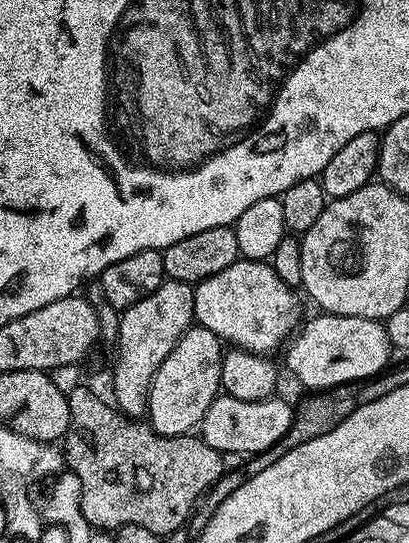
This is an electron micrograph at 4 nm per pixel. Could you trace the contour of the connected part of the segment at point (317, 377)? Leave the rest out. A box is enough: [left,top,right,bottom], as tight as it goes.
[286,312,392,392]

